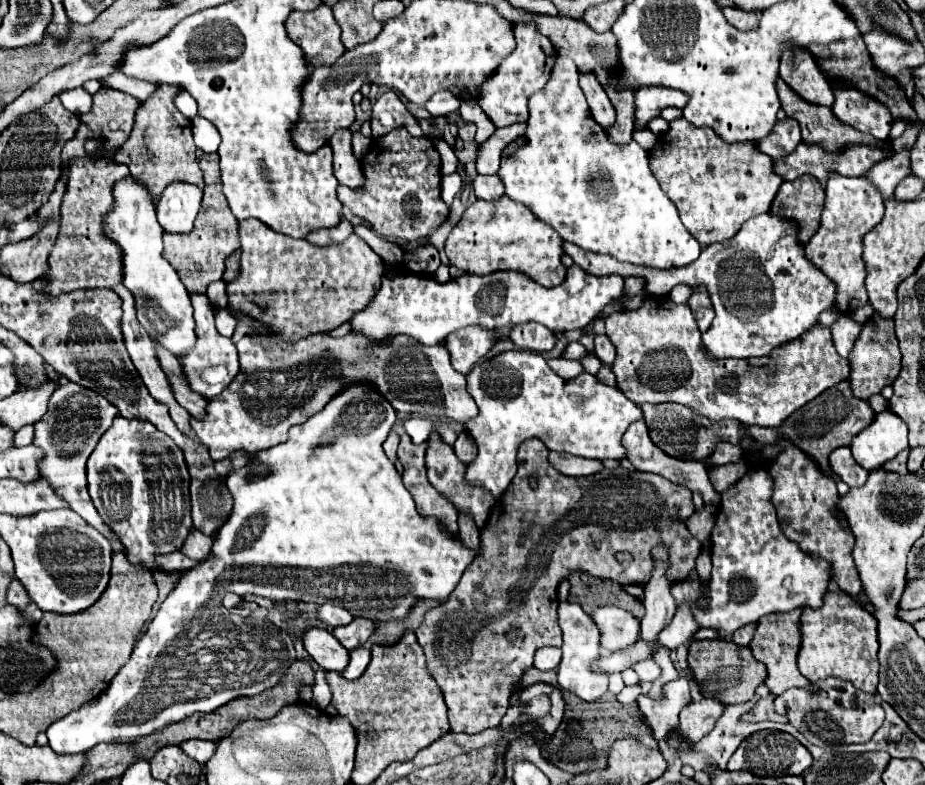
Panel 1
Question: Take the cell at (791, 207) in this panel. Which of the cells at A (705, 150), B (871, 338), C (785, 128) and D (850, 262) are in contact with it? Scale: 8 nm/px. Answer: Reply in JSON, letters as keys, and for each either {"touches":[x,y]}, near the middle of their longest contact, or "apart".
{"A":{"touches":[774,196]},"B":"apart","C":"apart","D":{"touches":[819,218]}}

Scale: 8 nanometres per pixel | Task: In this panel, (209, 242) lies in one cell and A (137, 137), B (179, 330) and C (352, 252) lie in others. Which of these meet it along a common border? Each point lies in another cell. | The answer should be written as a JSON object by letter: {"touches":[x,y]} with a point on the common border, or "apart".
{"A":{"touches":[201,170]},"B":{"touches":[171,264]},"C":{"touches":[238,235]}}

